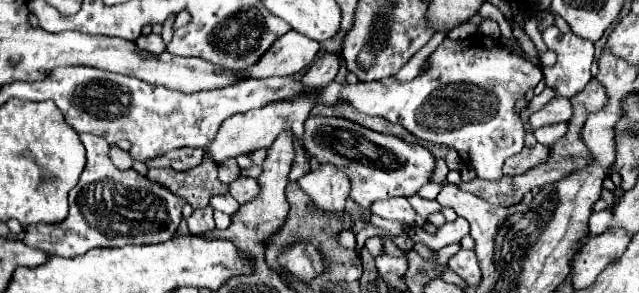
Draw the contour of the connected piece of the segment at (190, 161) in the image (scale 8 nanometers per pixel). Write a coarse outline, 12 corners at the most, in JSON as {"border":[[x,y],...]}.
{"border":[[188,147],[144,161],[152,167],[190,169],[204,157],[204,149]]}

